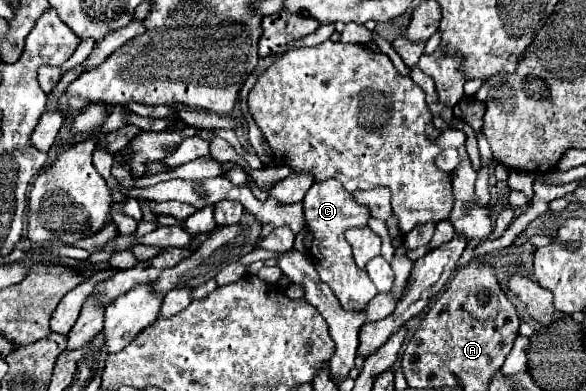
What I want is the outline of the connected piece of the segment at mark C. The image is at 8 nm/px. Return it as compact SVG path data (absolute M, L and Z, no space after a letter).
M325 180L309 188L309 192L303 198L303 212L305 226L313 234L313 242L307 254L311 256L319 278L333 290L333 294L337 294L345 310L363 310L365 304L377 294L377 288L373 286L365 270L359 270L355 266L351 246L345 240L345 232L349 228L365 228L371 220L369 208L357 204L349 192L341 190L341 184L337 180Z

